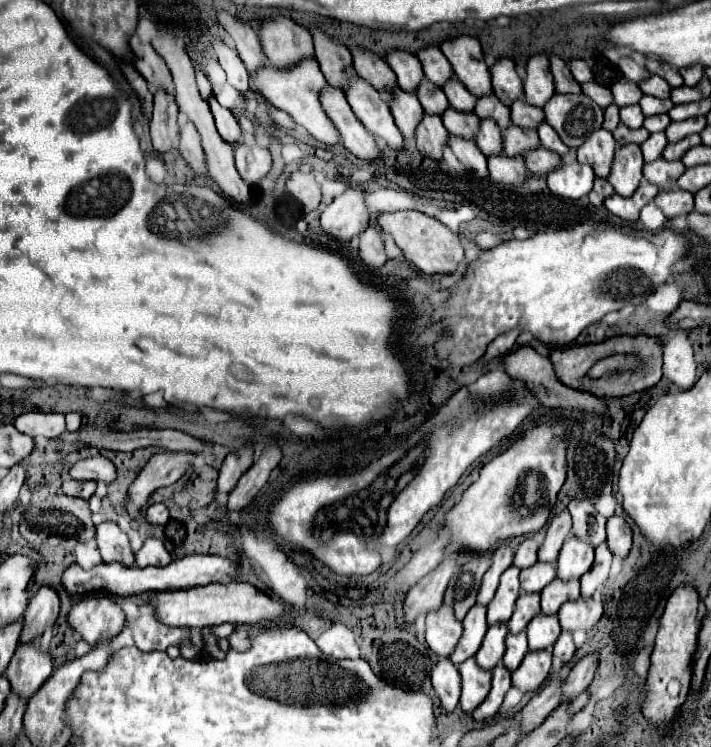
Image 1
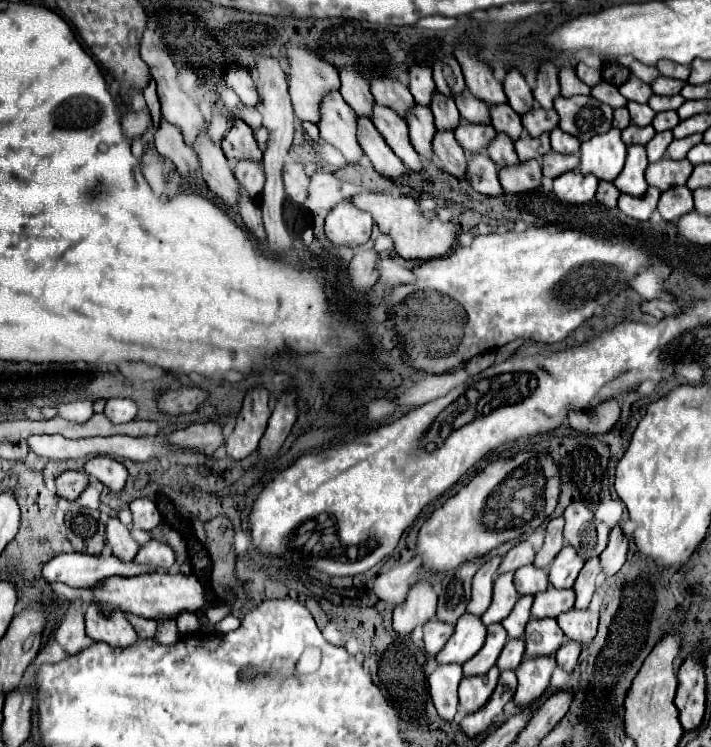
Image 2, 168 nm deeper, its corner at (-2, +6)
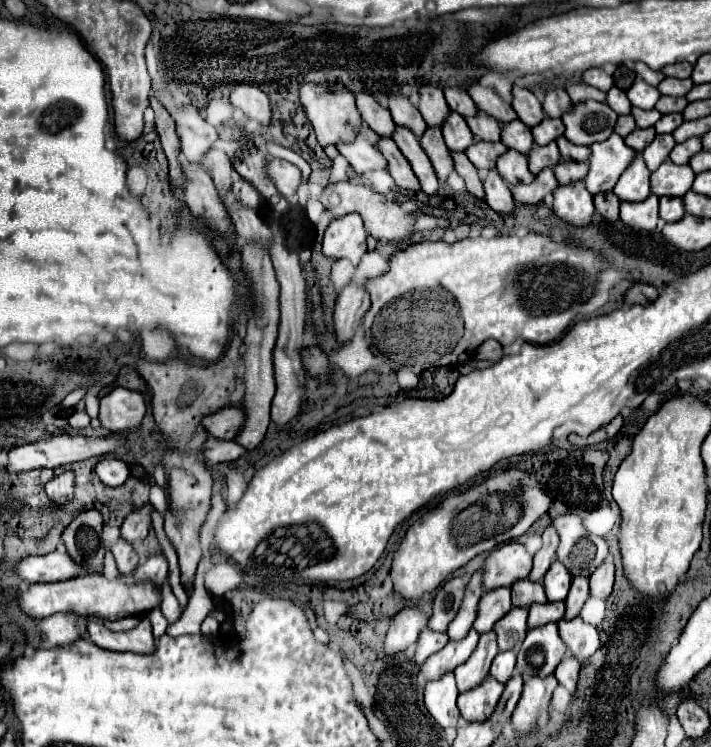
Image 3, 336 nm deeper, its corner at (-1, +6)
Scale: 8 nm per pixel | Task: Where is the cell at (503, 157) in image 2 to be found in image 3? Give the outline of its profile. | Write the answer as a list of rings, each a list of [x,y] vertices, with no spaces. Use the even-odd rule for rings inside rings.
[[[506,150],[496,160],[496,168],[498,168],[498,172],[502,174],[502,178],[510,186],[516,186],[520,182],[530,184],[534,180],[534,174],[528,172],[528,160],[526,160],[526,156],[522,156],[520,152],[514,152],[514,150]]]

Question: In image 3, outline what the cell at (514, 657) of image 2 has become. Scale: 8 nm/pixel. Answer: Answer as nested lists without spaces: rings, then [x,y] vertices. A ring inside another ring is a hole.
[[[506,650],[506,652],[500,652],[494,662],[492,662],[492,668],[490,668],[490,676],[494,676],[498,682],[506,682],[512,672],[514,672],[514,664],[516,664],[516,652],[514,650]]]

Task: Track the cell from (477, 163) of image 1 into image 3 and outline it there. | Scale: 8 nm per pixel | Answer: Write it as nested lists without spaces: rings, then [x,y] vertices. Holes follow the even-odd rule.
[[[494,168],[484,178],[484,202],[496,212],[512,212],[514,210],[514,198],[510,194],[510,188],[502,180],[498,170],[494,170]]]

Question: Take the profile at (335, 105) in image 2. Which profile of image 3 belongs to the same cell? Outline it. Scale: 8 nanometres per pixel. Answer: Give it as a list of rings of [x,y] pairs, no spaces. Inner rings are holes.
[[[362,124],[362,132],[358,132],[352,144],[336,144],[336,148],[358,174],[364,174],[368,170],[386,168],[386,160],[378,152],[376,142],[378,134]]]

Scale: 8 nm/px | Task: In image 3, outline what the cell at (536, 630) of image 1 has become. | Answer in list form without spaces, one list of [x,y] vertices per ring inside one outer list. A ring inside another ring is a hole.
[[[544,624],[530,628],[518,650],[518,668],[524,676],[548,676],[564,658],[566,644],[558,634],[556,624]]]

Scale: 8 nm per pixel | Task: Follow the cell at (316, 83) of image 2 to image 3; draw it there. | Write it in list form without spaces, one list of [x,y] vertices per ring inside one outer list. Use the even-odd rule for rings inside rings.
[[[304,82],[300,84],[300,104],[306,112],[306,118],[310,120],[316,136],[318,136],[318,142],[322,146],[328,146],[328,144],[338,144],[338,142],[352,142],[354,136],[358,134],[360,130],[360,124],[362,124],[362,118],[356,110],[356,104],[354,104],[354,94],[344,90],[344,88],[332,88],[328,84],[310,84],[310,82]]]

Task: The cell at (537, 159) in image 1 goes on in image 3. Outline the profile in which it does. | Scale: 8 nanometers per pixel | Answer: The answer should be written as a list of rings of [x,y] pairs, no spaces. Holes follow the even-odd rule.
[[[560,160],[554,166],[554,176],[560,184],[570,184],[570,182],[576,182],[576,180],[584,180],[586,174],[588,174],[588,164],[586,162]]]

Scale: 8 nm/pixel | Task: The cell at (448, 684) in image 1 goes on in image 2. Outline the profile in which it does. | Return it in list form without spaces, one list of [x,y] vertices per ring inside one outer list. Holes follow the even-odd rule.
[[[443,664],[429,676],[429,696],[443,720],[453,720],[457,712],[457,686],[461,682],[459,664]]]

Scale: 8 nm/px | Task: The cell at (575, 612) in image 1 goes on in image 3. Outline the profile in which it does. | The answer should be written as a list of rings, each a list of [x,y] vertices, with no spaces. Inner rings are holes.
[[[580,616],[572,620],[560,620],[558,628],[560,628],[560,638],[566,642],[572,656],[578,658],[580,662],[586,662],[600,646],[598,630],[586,624]]]

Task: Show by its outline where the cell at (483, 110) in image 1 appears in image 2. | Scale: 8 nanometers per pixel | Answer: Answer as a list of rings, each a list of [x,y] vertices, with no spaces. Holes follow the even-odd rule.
[[[509,104],[491,106],[491,124],[497,132],[507,134],[511,140],[519,140],[523,136],[525,128],[521,124],[521,116],[509,108]]]

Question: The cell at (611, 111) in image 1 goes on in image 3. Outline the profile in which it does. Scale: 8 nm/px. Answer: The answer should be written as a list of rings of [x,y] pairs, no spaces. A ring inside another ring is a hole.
[[[628,114],[628,116],[618,116],[618,122],[616,122],[616,134],[620,134],[622,138],[628,136],[632,130],[636,128],[636,122],[634,118]]]

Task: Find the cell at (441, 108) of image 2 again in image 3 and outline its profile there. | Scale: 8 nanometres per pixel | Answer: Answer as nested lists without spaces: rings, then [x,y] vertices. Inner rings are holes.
[[[452,110],[446,116],[446,120],[442,122],[442,134],[444,134],[446,146],[454,152],[464,152],[474,142],[474,136],[472,136],[466,120],[462,116],[458,116],[458,112],[452,112]]]

